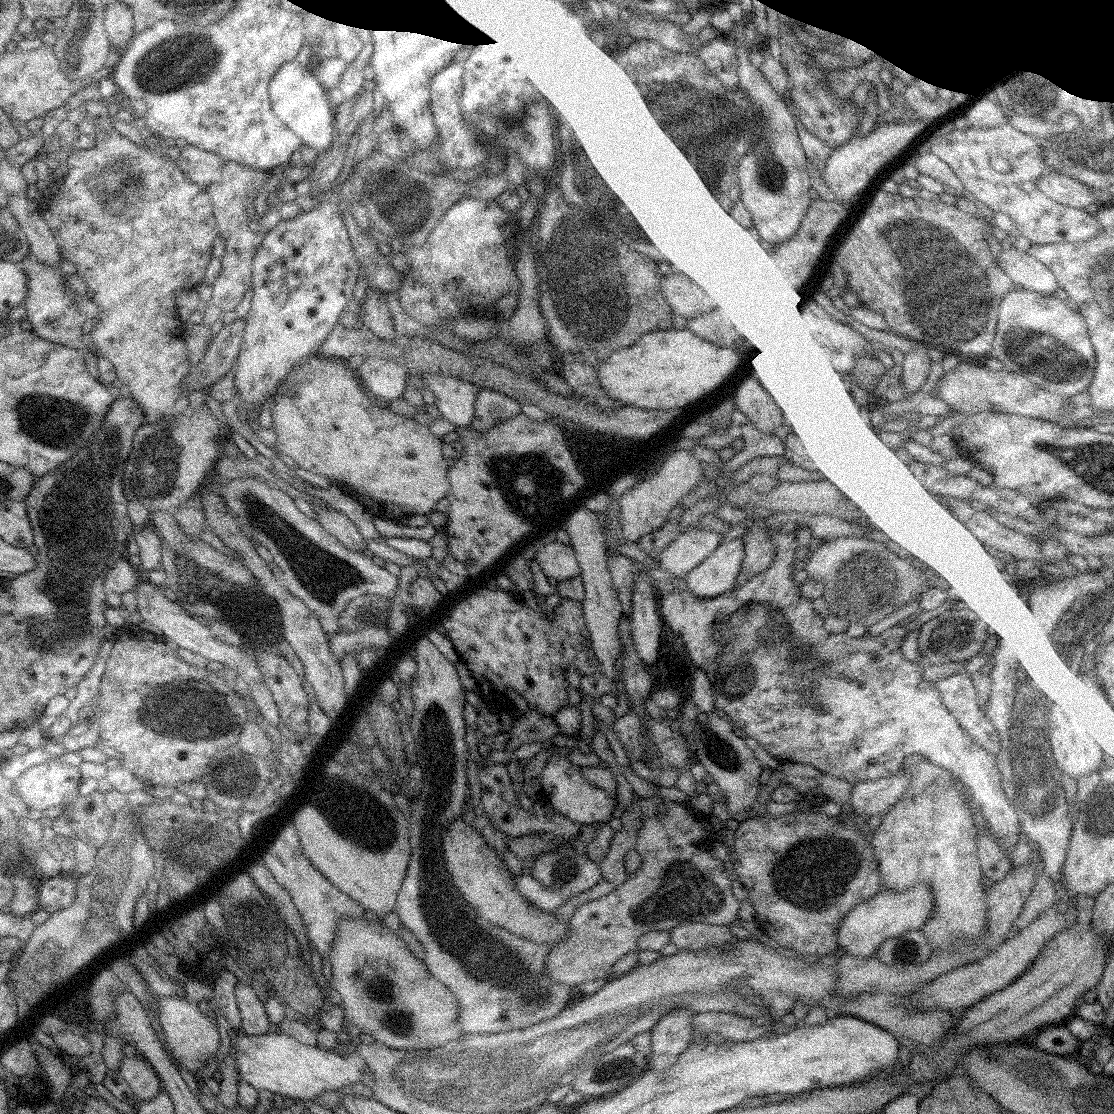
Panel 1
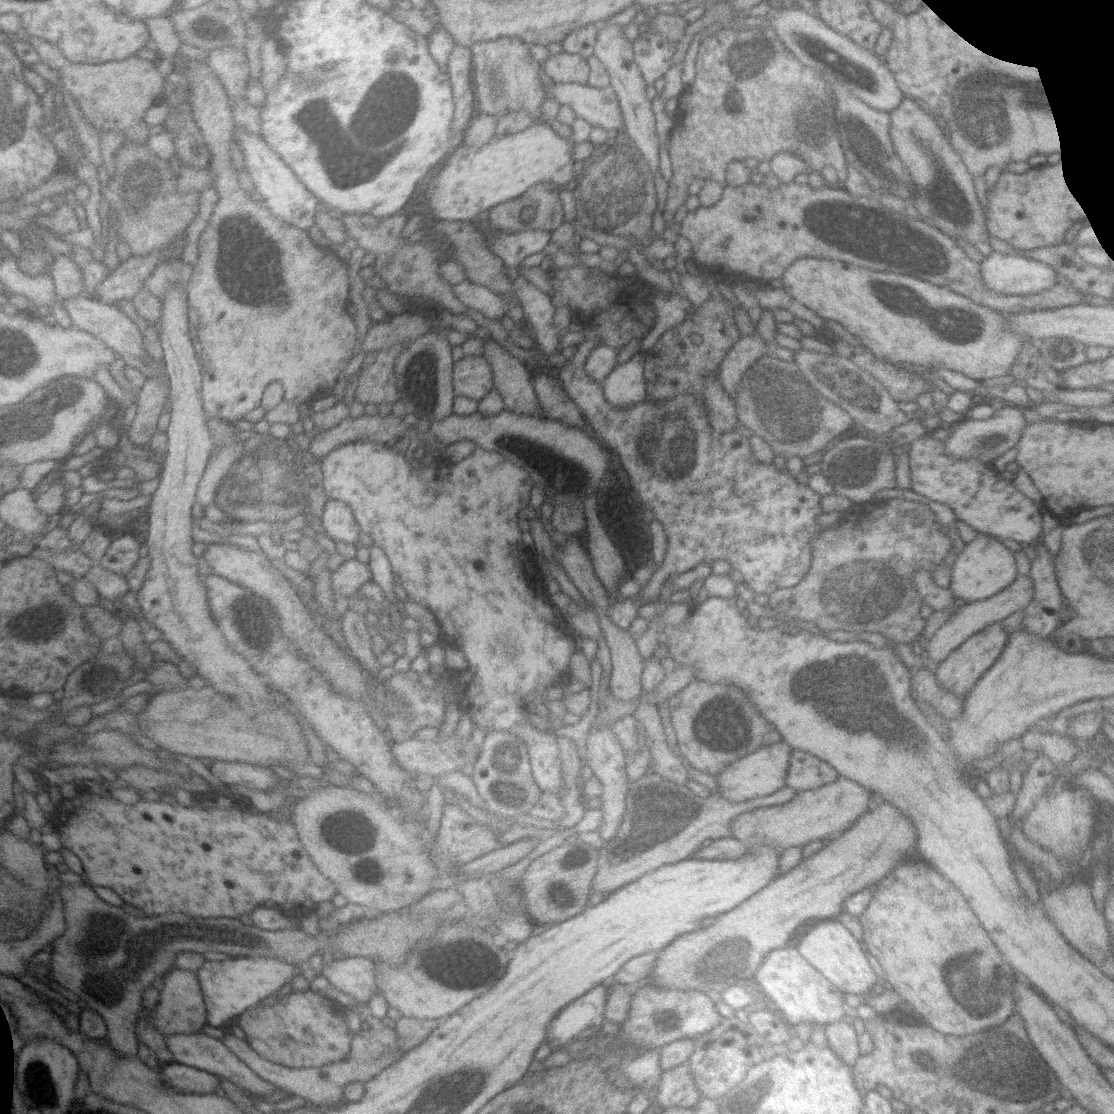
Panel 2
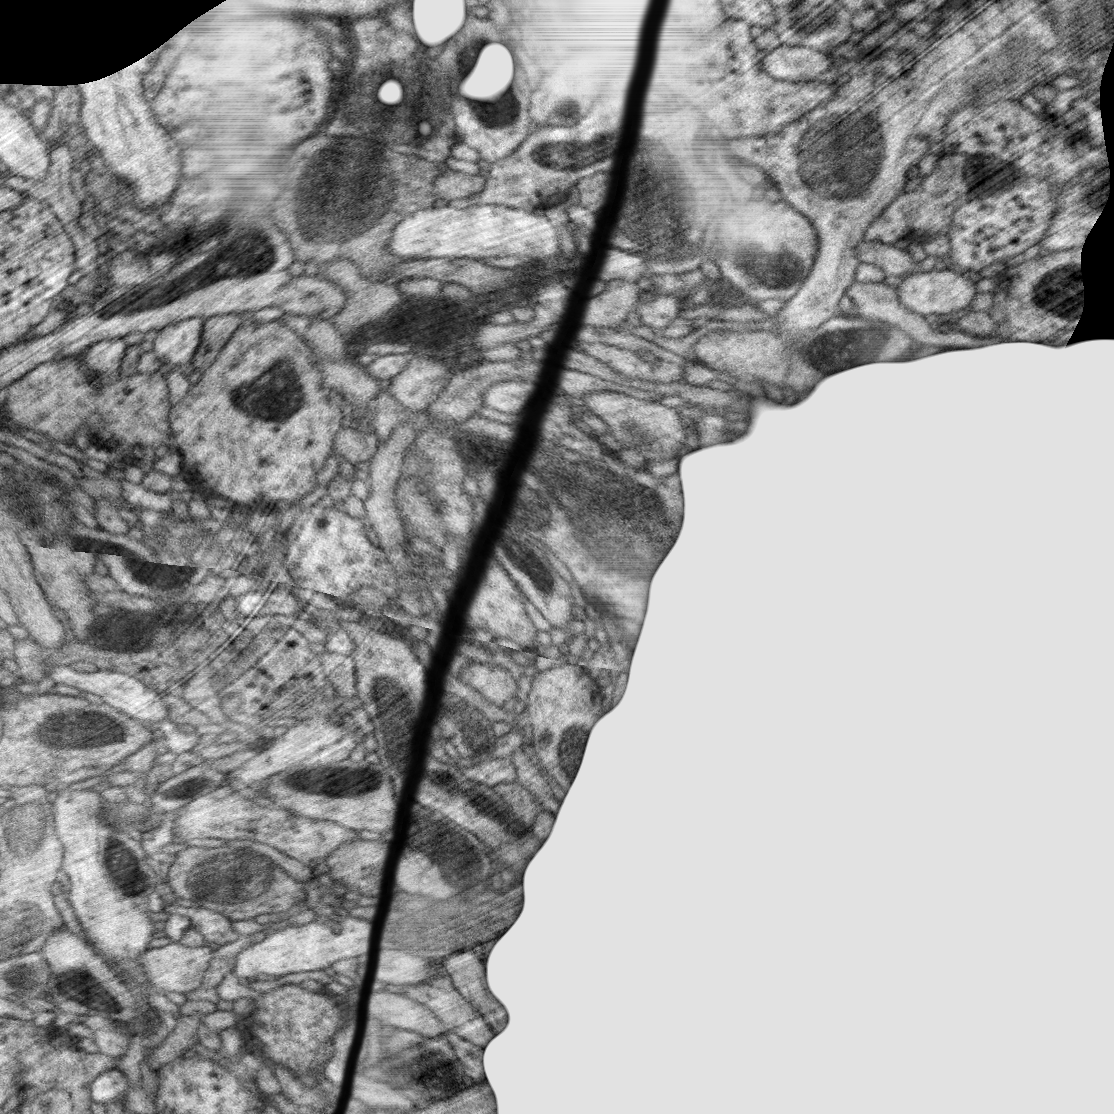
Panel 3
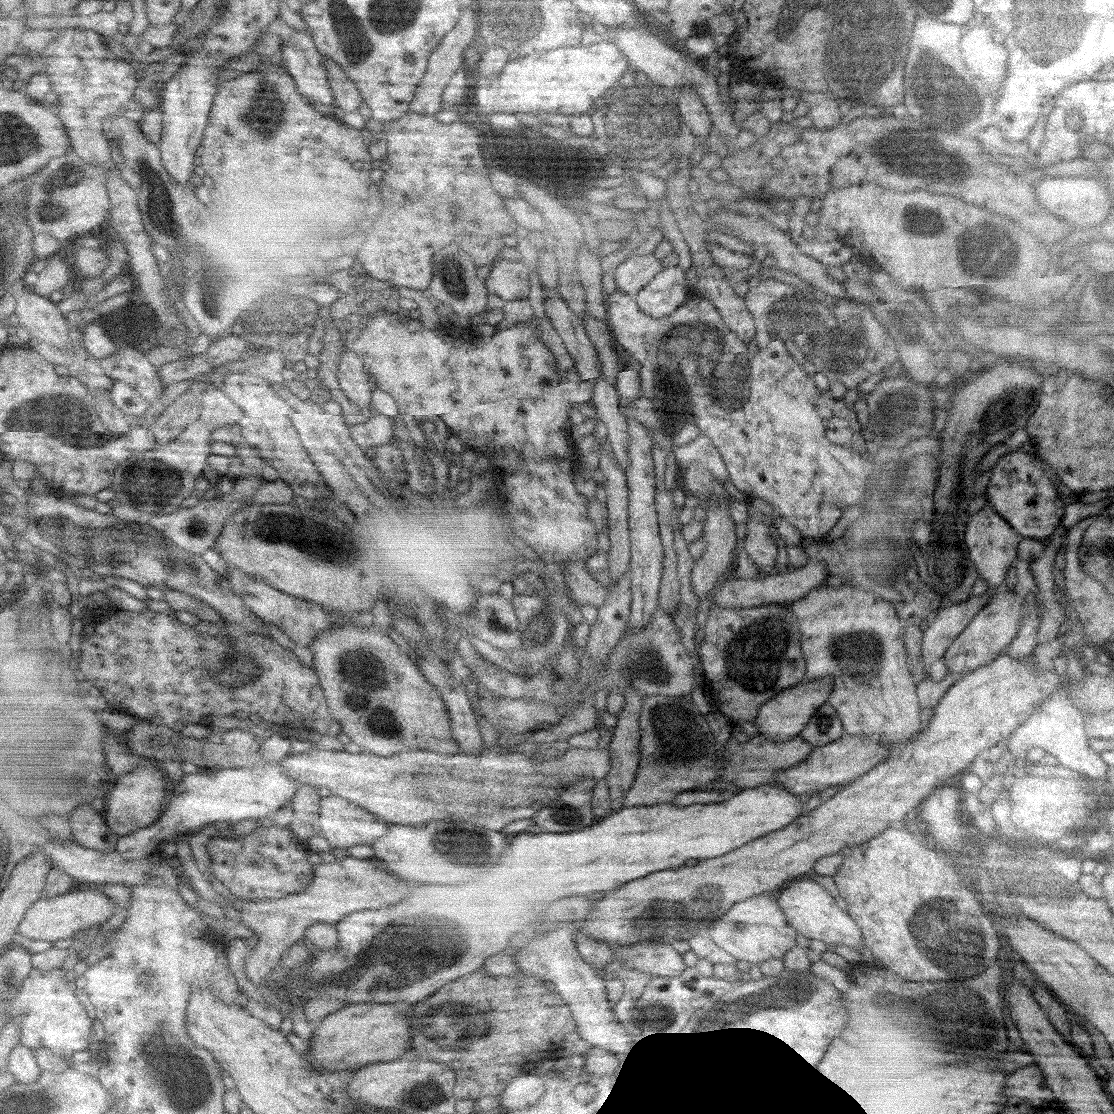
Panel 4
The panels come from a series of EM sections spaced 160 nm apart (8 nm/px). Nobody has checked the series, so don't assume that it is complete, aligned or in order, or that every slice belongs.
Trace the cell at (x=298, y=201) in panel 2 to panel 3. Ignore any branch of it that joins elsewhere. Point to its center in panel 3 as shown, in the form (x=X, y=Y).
(x=105, y=357)

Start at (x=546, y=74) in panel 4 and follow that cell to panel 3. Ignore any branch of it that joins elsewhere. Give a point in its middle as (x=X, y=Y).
(x=444, y=232)

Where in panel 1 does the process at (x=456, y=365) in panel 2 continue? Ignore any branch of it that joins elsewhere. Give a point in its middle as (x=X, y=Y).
(x=558, y=561)

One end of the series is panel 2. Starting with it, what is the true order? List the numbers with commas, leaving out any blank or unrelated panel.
2, 4, 1, 3

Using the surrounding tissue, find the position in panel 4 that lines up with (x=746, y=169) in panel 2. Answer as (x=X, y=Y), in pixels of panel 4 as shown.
(x=793, y=98)

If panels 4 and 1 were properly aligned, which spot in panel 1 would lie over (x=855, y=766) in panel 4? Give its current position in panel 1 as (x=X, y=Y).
(x=939, y=1006)

